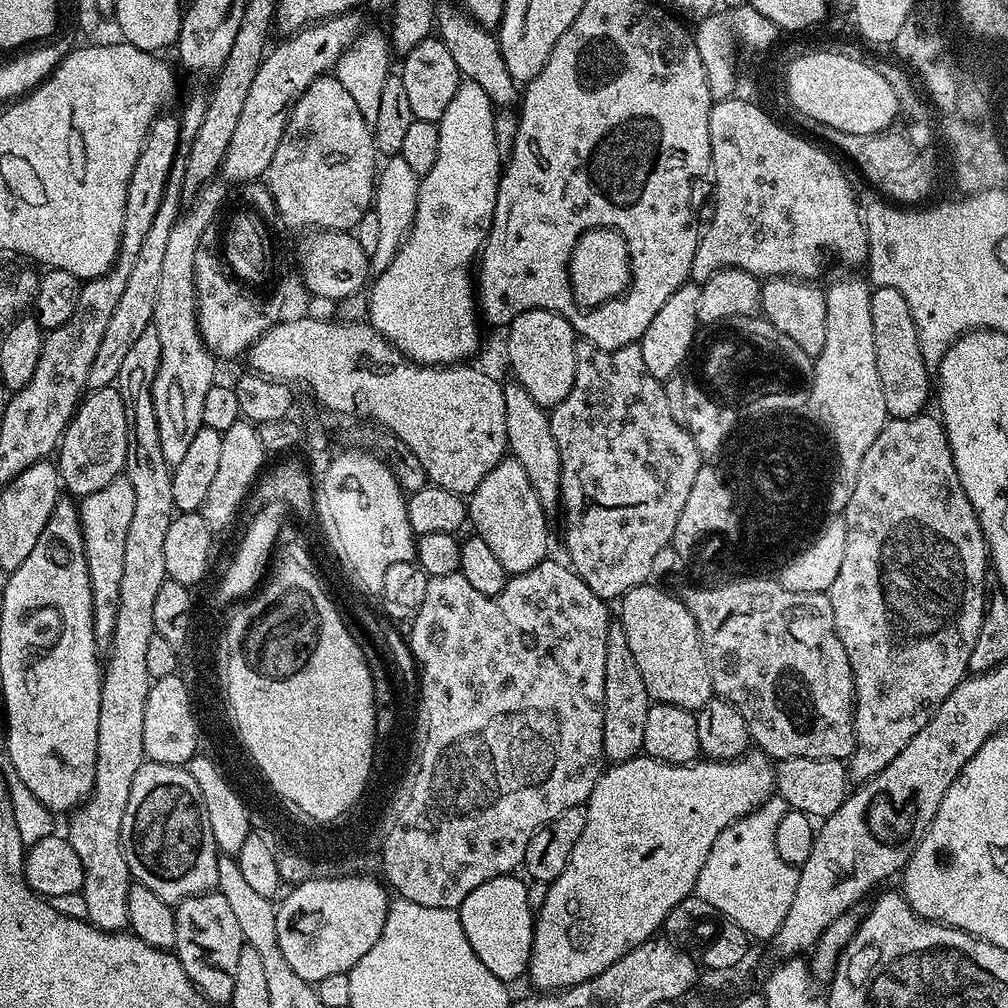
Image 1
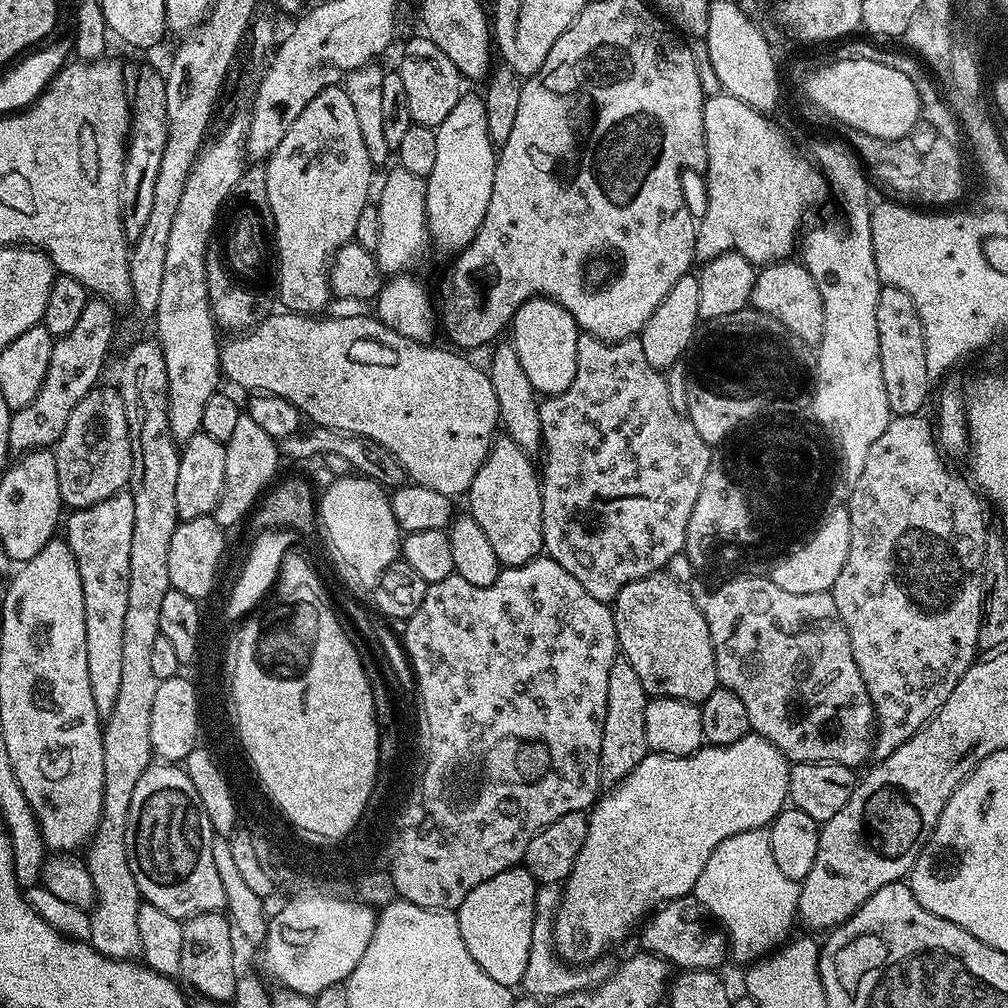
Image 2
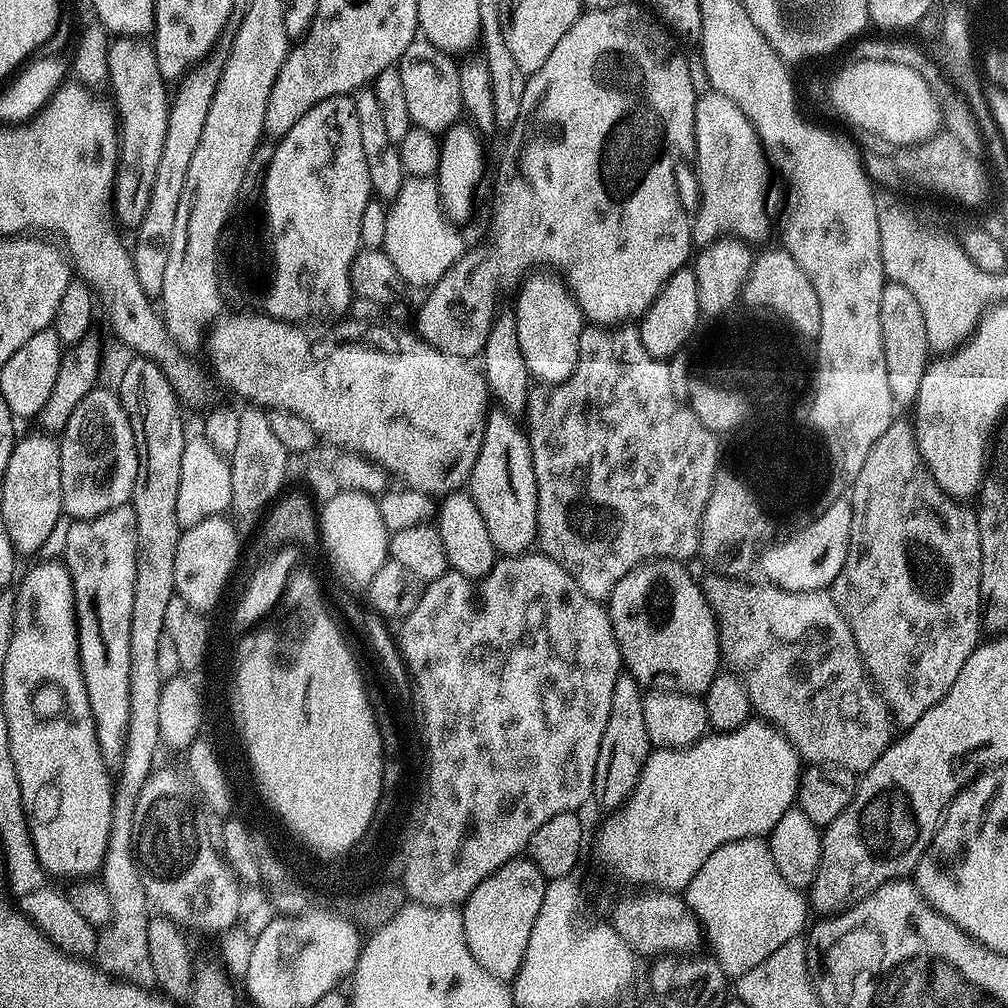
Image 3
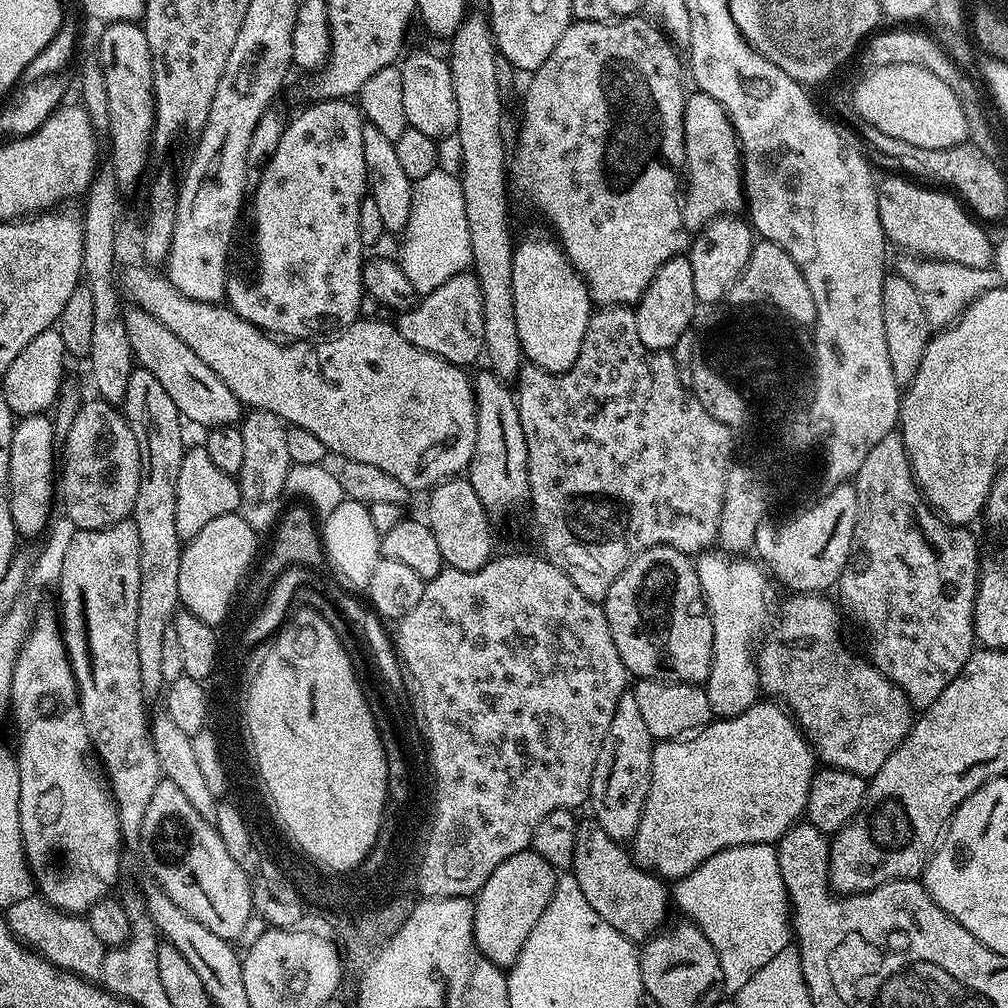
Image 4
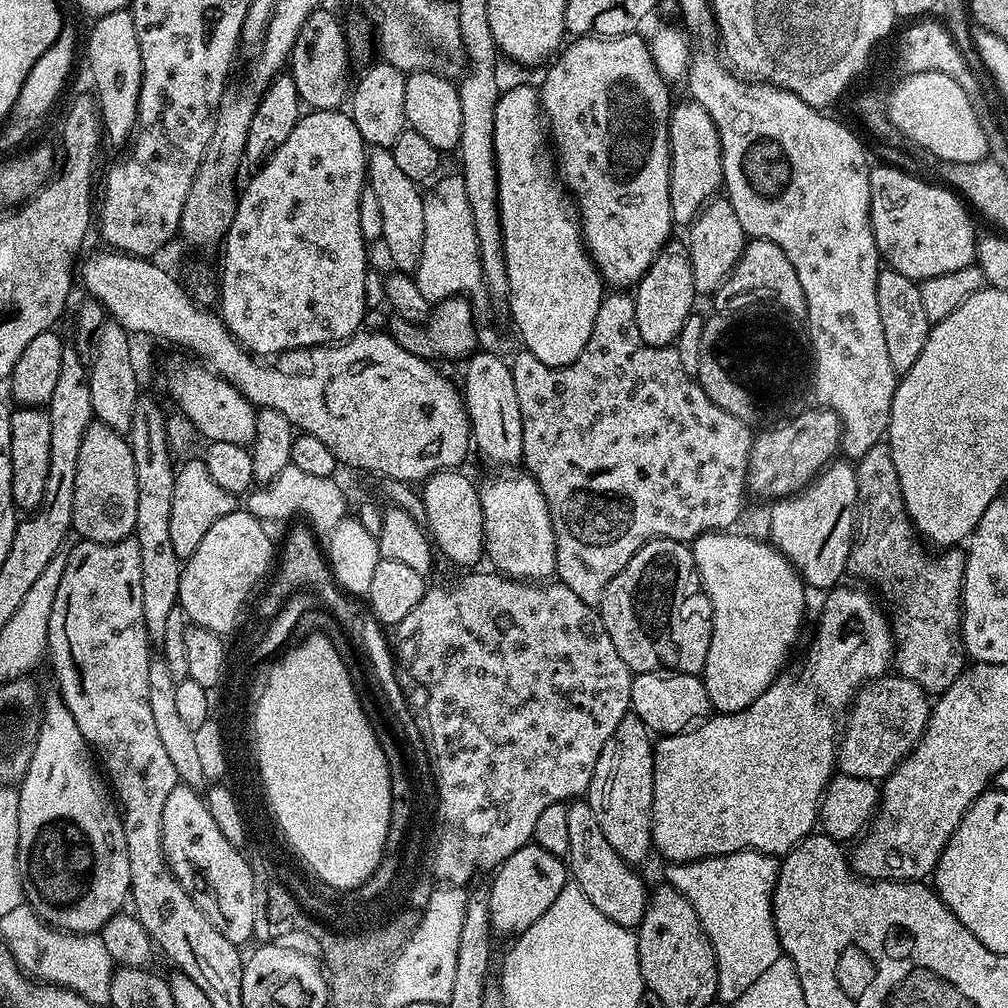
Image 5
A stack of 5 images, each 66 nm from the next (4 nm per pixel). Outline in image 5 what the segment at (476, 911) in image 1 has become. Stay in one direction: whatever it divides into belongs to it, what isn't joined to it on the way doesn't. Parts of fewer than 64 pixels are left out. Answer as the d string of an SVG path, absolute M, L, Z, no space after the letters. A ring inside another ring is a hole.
M534 842L522 846L514 854L510 854L510 858L506 858L506 862L495 869L492 878L492 890L488 890L486 894L490 906L492 930L497 937L509 936L509 938L515 938L530 926L534 926L534 922L538 922L538 918L542 914L546 914L546 910L550 910L550 906L554 906L554 898L558 898L558 894L562 894L562 890L567 888L570 883L567 863L561 857L550 854L550 850L542 850L542 846L538 846Z

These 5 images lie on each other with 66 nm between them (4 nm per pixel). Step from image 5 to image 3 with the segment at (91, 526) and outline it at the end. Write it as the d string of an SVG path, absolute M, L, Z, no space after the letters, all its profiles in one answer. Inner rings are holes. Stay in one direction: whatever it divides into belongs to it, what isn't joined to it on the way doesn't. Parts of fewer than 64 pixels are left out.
M97 386L90 394L86 394L86 397L78 402L77 409L74 410L69 422L60 433L59 442L63 513L69 519L89 520L112 510L115 506L131 501L134 482L137 480L137 446L134 442L129 416L121 404L119 395L113 389L110 391L103 386Z

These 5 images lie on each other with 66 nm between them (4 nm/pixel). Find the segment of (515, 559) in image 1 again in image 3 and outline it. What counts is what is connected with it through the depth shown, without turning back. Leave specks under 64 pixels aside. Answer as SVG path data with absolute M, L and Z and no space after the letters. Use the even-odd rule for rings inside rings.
M499 410L489 411L486 430L482 438L482 450L478 450L478 458L474 462L472 475L468 477L467 491L471 492L482 519L486 522L486 531L490 533L490 542L494 542L497 553L501 557L523 556L528 548L537 543L536 523L538 522L538 490L534 478L534 462L532 451L528 445L525 429L518 425L517 417L509 416Z

